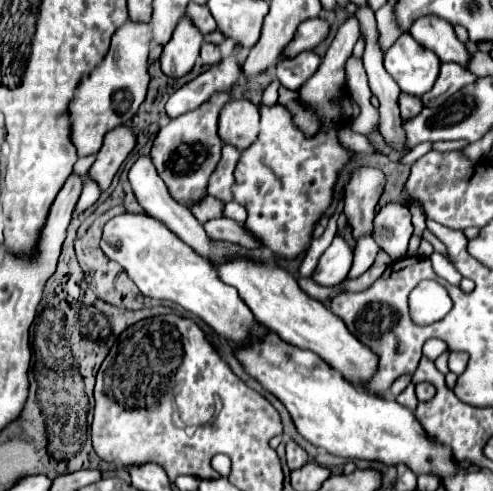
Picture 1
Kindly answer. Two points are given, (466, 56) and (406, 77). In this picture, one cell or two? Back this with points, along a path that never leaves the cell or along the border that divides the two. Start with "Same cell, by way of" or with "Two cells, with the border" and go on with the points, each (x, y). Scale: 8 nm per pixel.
Two cells, with the border (409, 33), (418, 44), (435, 52), (442, 63)

